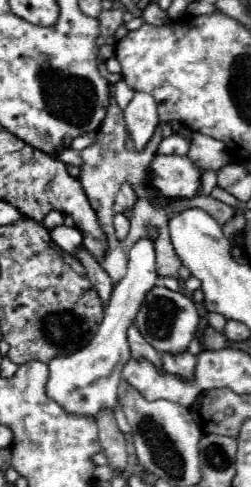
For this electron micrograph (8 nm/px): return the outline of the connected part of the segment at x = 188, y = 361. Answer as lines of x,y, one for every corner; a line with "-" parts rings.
188,351
178,355
162,353
160,357
164,363
164,371
168,371
170,375
180,375
180,379
188,379
188,375
192,375
192,371
196,369
196,357
190,355

